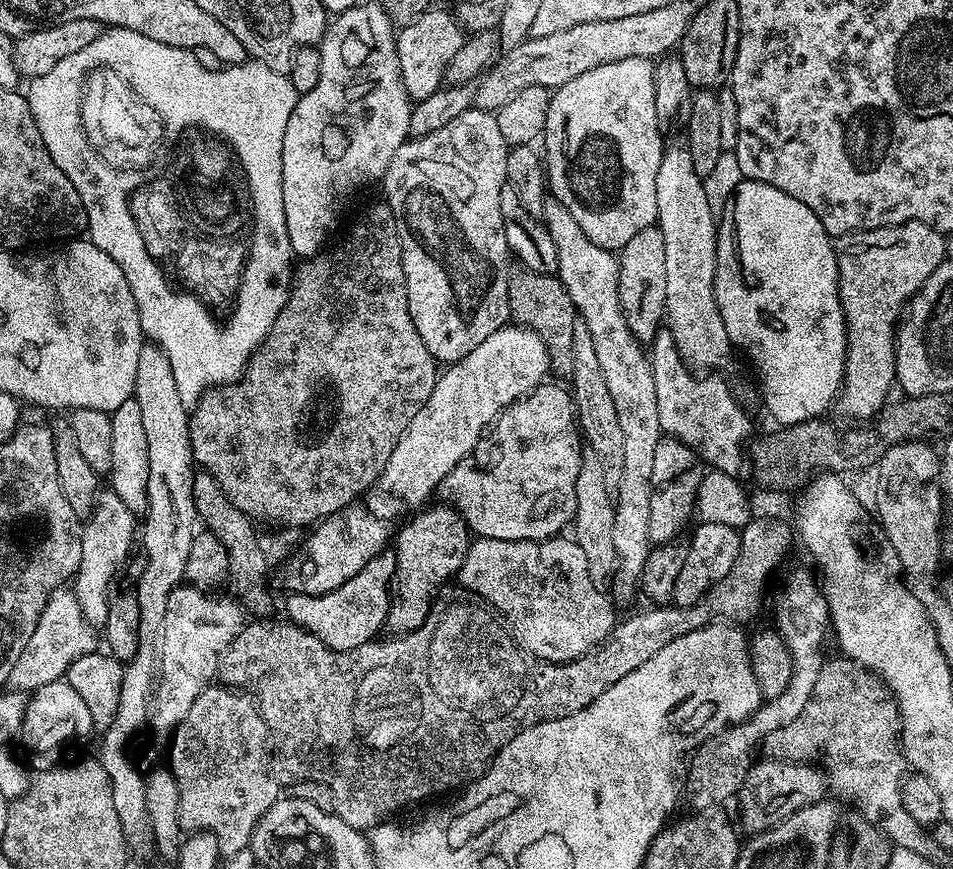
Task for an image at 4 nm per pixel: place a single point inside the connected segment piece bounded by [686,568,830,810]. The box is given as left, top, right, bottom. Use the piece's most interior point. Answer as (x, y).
(716, 770)

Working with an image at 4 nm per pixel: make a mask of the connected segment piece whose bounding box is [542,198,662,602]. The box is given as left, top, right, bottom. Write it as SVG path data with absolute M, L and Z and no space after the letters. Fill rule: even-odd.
M551 198L545 199L542 217L548 226L550 238L554 241L554 250L558 250L558 266L555 275L559 276L562 286L566 286L566 294L570 294L570 302L574 302L577 317L590 330L590 339L594 342L594 351L598 358L602 375L606 378L606 386L610 390L610 398L614 402L614 410L618 410L618 426L622 426L622 478L614 496L616 513L614 514L614 554L616 565L610 577L613 601L637 599L638 581L642 574L642 566L646 566L649 548L653 547L650 538L650 474L654 470L654 450L662 439L658 422L658 397L654 391L654 374L652 361L646 355L645 345L634 338L630 326L626 326L626 318L622 314L622 302L618 298L618 270L620 262L617 253L610 248L598 246L598 242L590 242L586 238L582 226L574 222L574 217L562 202Z

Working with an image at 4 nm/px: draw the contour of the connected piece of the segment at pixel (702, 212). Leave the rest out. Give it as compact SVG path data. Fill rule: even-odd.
M669 143L662 154L661 165L658 166L658 214L656 215L658 227L662 230L662 239L666 241L666 328L671 332L682 358L693 369L696 370L720 370L724 364L724 359L731 352L734 352L732 339L726 334L726 322L722 322L722 314L718 310L716 301L716 229L718 227L718 216L711 212L710 205L706 202L706 193L703 189L703 179L694 170L692 159L687 147L683 143Z

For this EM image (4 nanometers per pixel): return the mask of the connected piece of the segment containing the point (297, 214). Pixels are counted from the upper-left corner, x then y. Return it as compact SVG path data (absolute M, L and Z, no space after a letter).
M357 2L350 10L339 13L324 29L324 37L318 47L322 58L318 86L297 99L294 114L290 114L290 122L286 122L286 134L282 134L282 206L290 246L300 258L314 256L321 251L320 243L340 220L339 208L363 184L383 181L390 158L394 158L394 154L398 154L398 146L409 139L413 106L404 88L404 79L400 77L394 25L379 2Z

